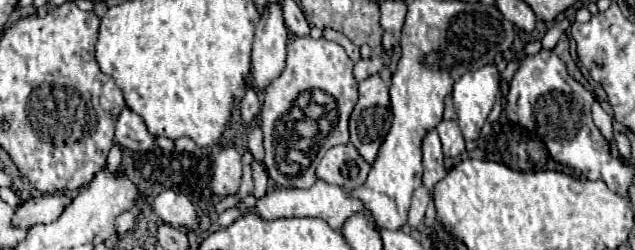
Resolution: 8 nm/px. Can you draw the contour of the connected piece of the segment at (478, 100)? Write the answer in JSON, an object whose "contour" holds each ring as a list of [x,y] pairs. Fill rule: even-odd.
{"contour":[[[494,65],[470,71],[454,83],[454,107],[458,113],[458,125],[466,141],[478,139],[498,91],[500,75]]]}

